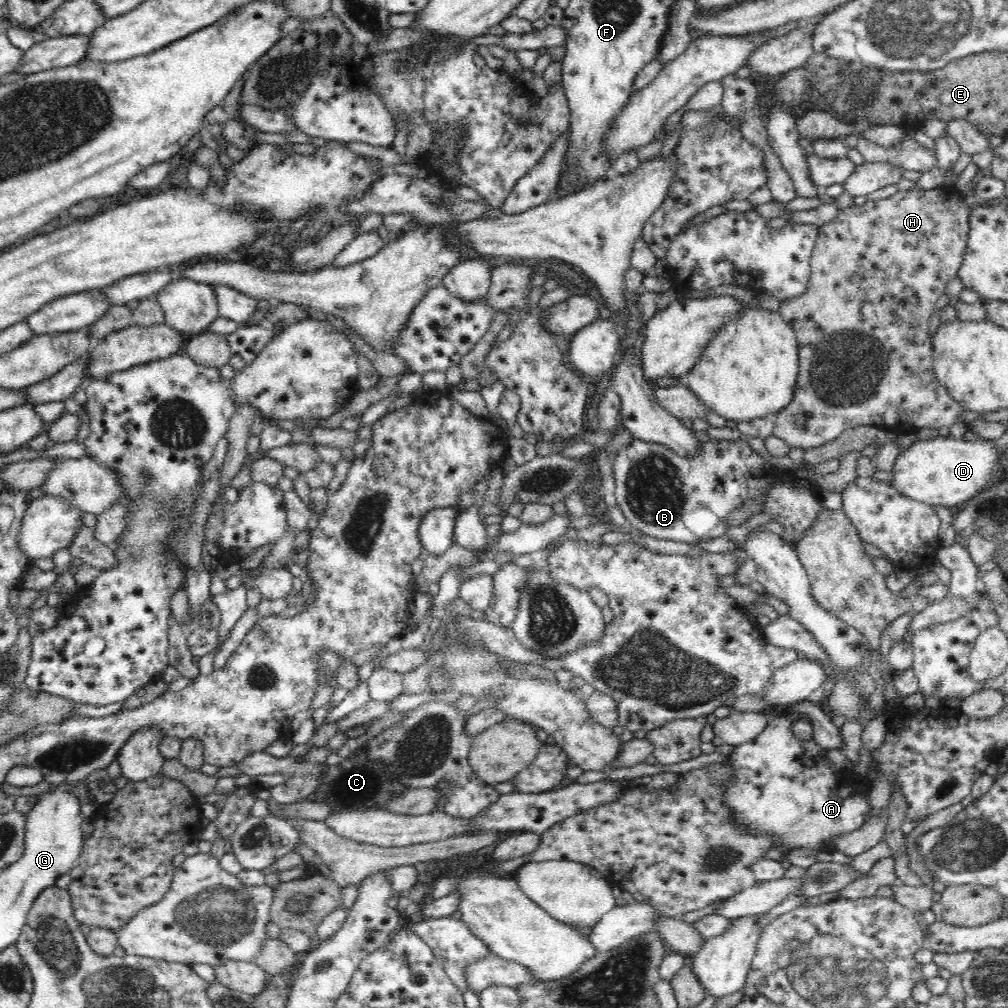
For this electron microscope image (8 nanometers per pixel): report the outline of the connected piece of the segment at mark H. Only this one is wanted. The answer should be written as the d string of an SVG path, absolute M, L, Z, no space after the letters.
M943 185L942 187L932 188L930 190L912 188L907 191L894 189L893 193L888 196L888 198L882 198L880 200L867 200L866 203L862 206L852 205L844 209L840 209L835 218L830 222L819 226L819 235L816 239L816 246L814 252L811 256L811 277L808 283L808 290L804 292L803 295L797 296L795 299L786 299L779 303L779 313L782 315L784 322L787 322L793 329L798 339L798 351L799 351L799 370L798 370L798 382L796 384L796 392L794 392L794 398L791 404L788 404L788 407L784 407L784 410L780 410L776 414L775 419L775 428L773 436L780 438L781 440L786 441L791 447L798 447L802 449L811 449L814 447L822 446L827 442L835 440L838 436L841 436L845 431L850 428L863 427L864 425L874 426L878 429L885 430L891 433L894 433L897 436L904 436L907 434L916 434L917 431L923 428L949 428L953 424L958 422L963 422L962 414L967 410L962 407L956 400L952 399L952 396L949 396L947 390L940 385L940 382L935 376L935 371L933 370L933 344L930 343L930 332L928 328L930 326L930 316L936 308L936 302L938 298L944 294L946 290L946 284L956 277L958 270L960 270L960 264L964 262L964 254L966 254L966 244L968 244L968 232L970 232L970 223L968 222L968 216L970 216L971 208L966 205L964 202L964 195L960 193L954 186Z

